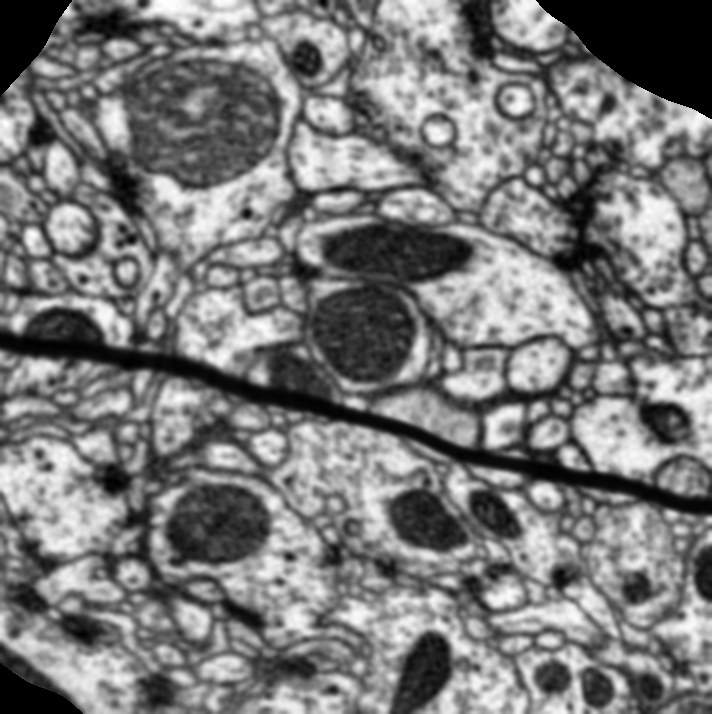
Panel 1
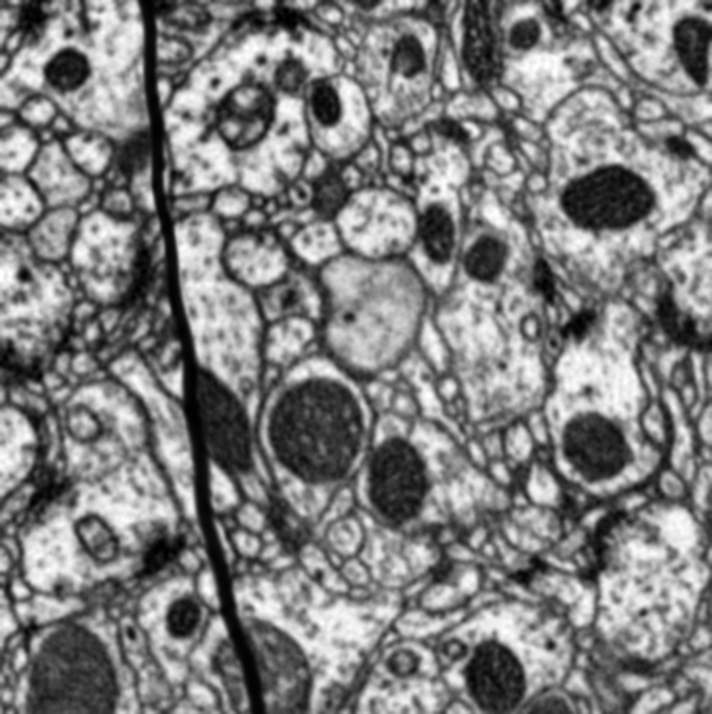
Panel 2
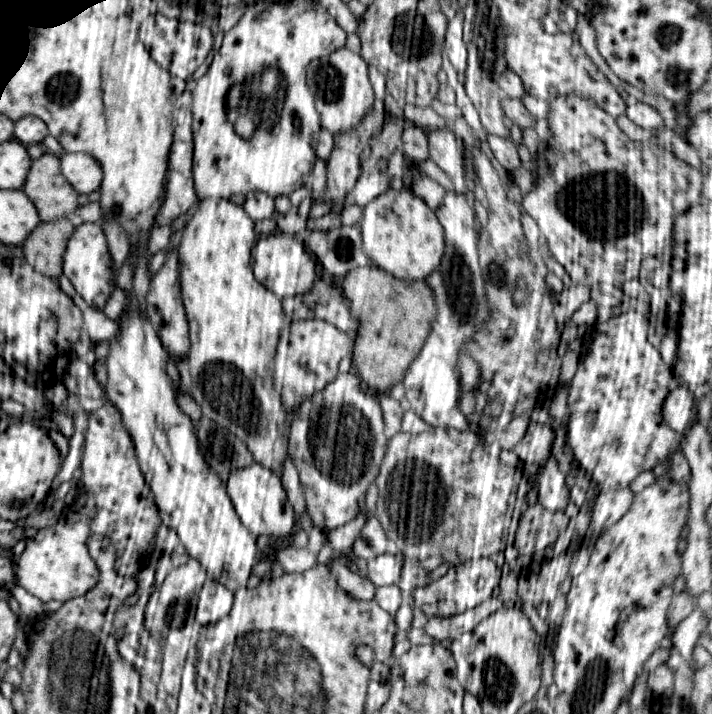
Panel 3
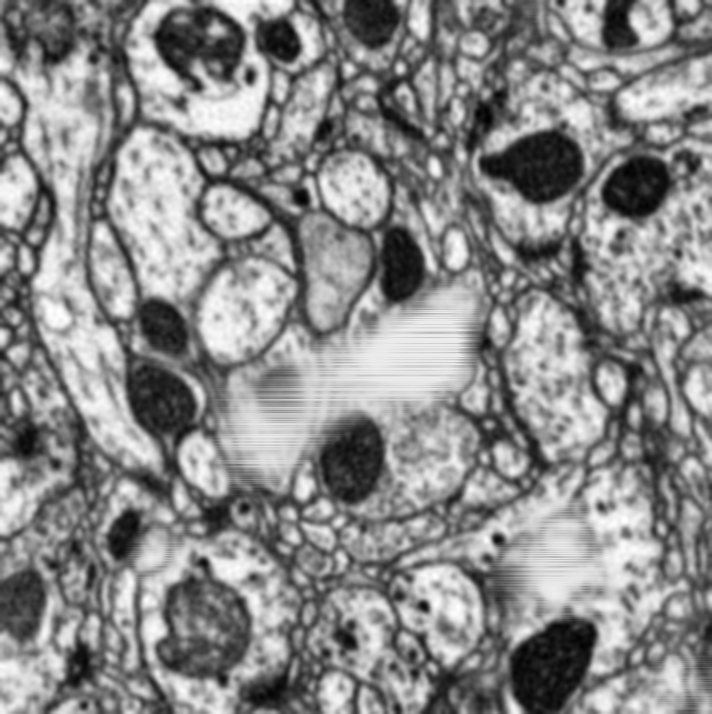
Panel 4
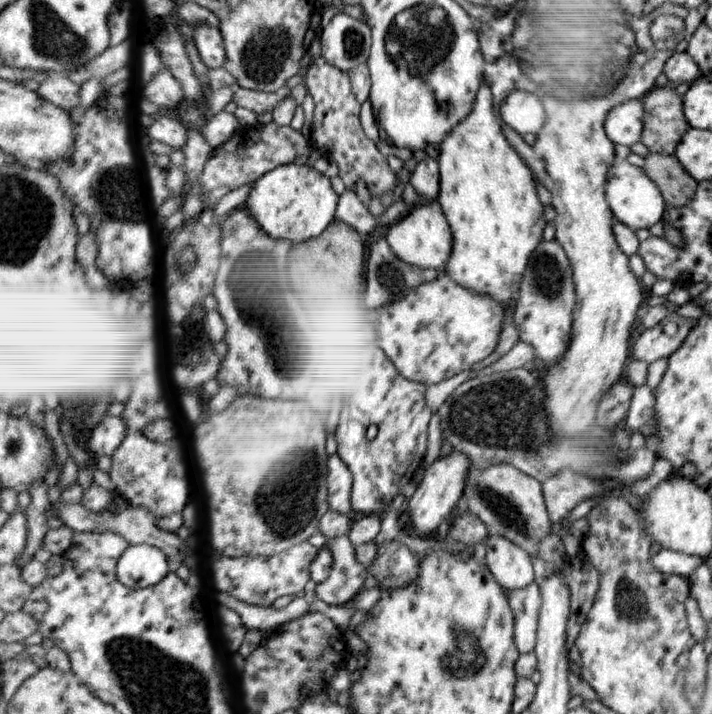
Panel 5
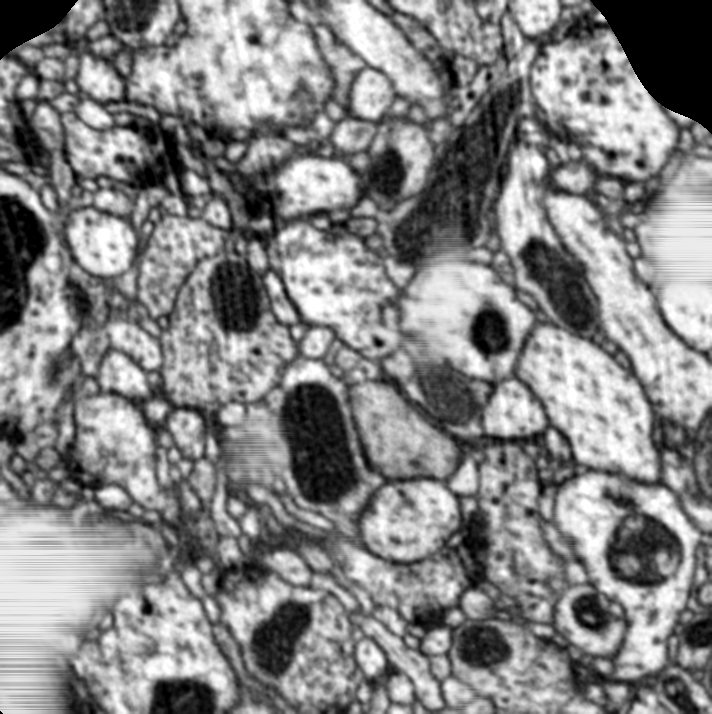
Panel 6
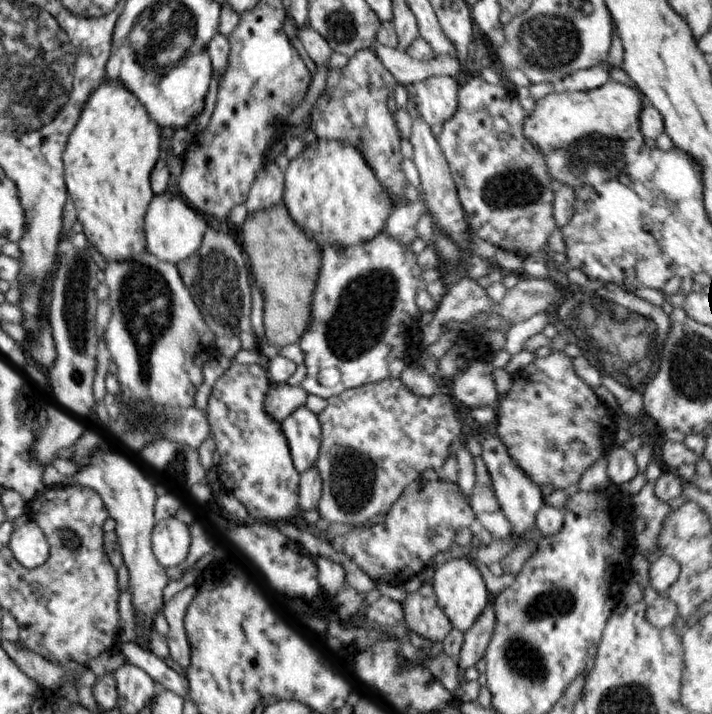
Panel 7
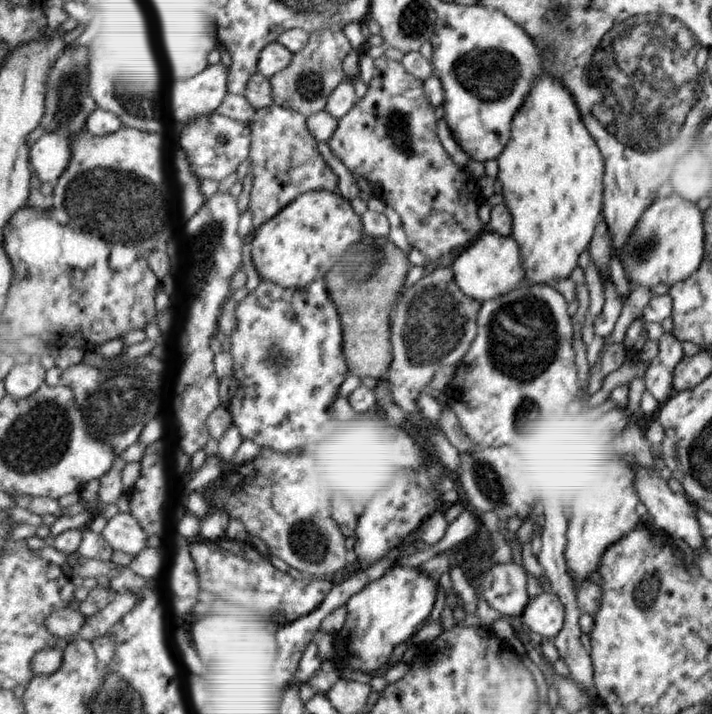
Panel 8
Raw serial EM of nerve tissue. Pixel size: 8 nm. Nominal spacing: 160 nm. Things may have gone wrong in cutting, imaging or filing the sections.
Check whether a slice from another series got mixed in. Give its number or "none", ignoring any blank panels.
none

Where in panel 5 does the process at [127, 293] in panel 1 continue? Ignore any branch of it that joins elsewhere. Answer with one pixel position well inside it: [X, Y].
[291, 663]

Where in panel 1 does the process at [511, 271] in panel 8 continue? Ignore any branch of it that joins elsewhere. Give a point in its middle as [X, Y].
[537, 367]

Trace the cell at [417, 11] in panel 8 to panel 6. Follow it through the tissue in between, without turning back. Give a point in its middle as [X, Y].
[581, 619]

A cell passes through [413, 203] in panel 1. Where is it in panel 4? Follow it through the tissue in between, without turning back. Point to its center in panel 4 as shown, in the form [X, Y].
[198, 459]

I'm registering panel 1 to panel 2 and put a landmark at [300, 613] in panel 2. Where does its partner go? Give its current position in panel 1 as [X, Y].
[235, 203]

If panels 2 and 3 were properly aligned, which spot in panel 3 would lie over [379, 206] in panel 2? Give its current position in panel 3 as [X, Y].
[405, 213]

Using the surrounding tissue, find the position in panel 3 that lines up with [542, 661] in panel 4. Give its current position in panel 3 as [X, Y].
[569, 696]

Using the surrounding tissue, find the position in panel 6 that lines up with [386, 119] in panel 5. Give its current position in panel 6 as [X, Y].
[552, 521]

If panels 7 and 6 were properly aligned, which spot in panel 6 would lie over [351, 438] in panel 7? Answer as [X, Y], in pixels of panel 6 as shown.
[252, 323]

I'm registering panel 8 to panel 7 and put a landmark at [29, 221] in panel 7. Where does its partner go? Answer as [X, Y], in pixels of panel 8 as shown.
[627, 255]

